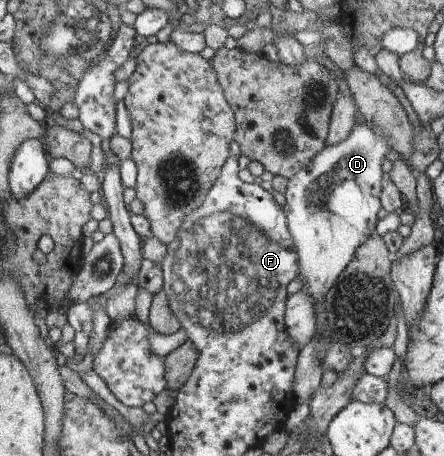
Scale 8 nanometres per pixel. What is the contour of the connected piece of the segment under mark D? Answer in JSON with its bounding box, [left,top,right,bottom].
[282,121,390,314]

